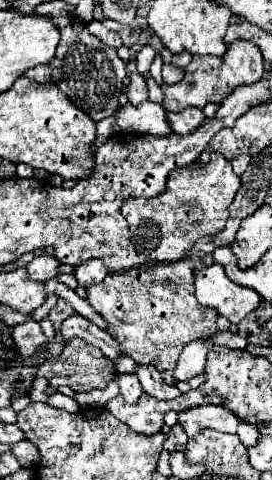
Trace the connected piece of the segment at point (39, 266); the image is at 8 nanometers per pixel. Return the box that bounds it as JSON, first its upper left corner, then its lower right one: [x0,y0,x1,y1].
[27,254,61,282]

